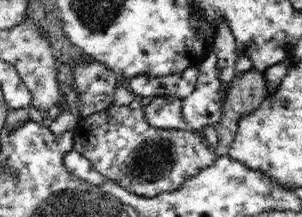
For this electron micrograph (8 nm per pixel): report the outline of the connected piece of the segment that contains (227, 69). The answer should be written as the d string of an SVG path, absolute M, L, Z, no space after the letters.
M226 22L217 25L212 51L217 55L219 80L223 85L230 85L235 77L235 63L239 58L236 51L235 39Z

